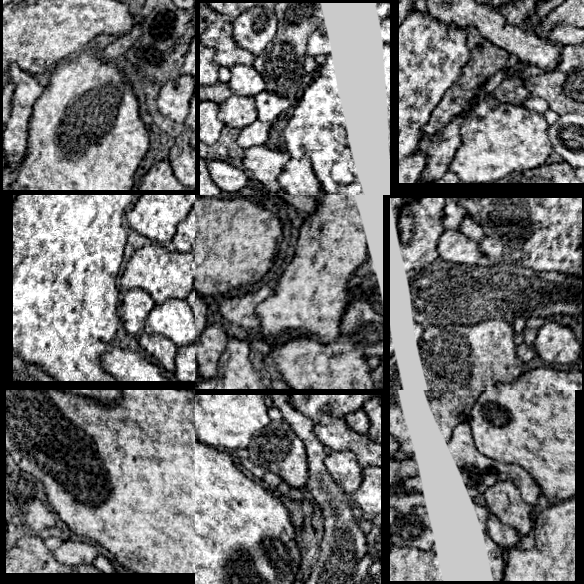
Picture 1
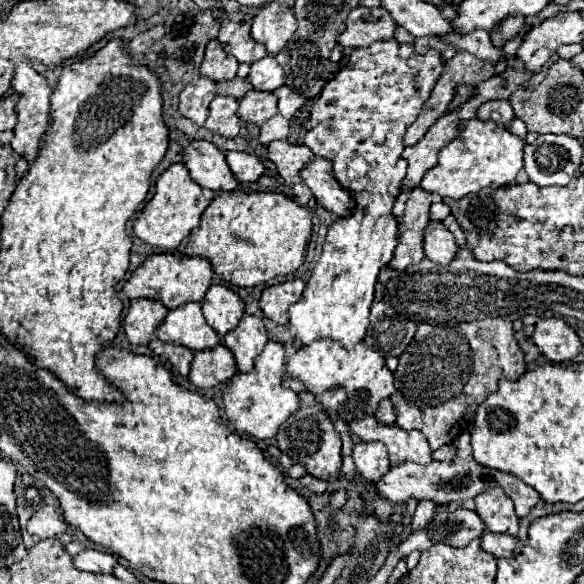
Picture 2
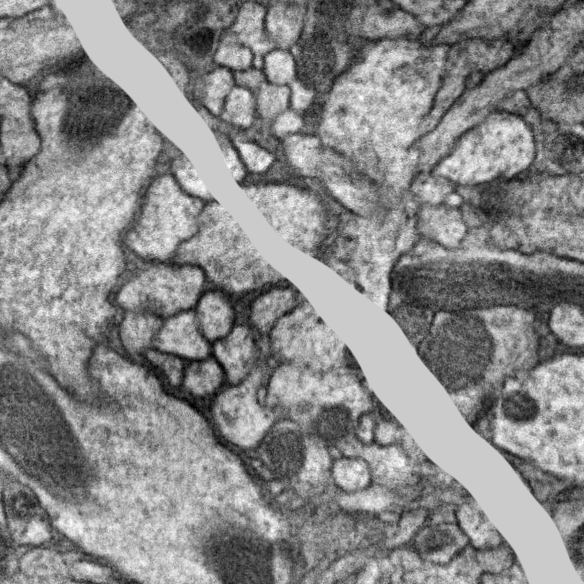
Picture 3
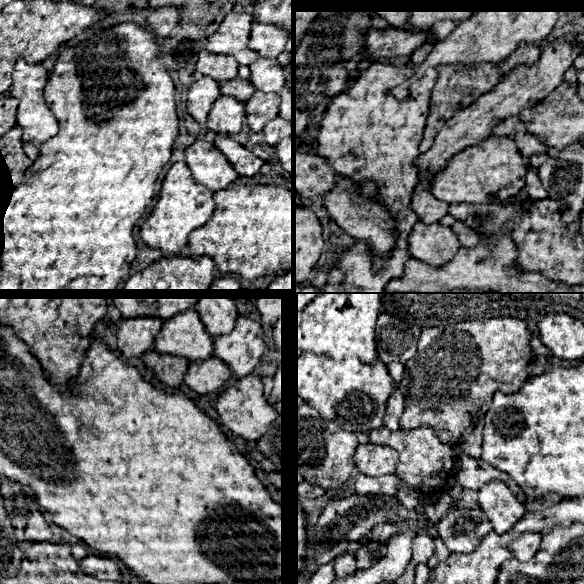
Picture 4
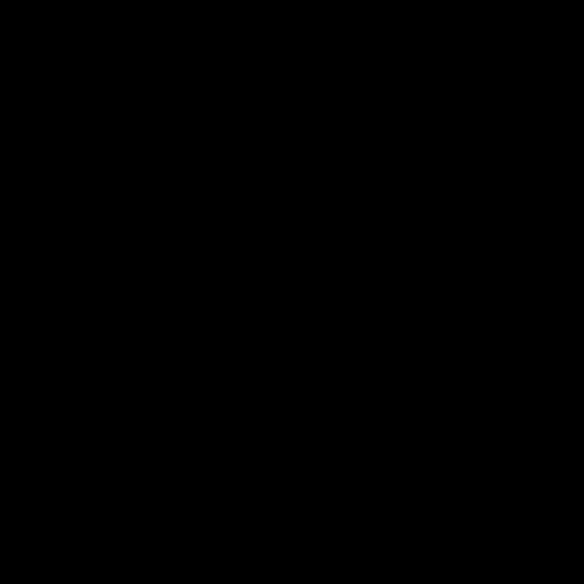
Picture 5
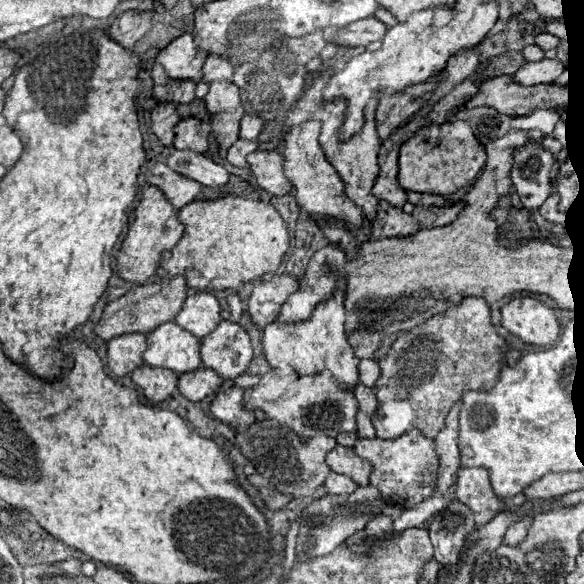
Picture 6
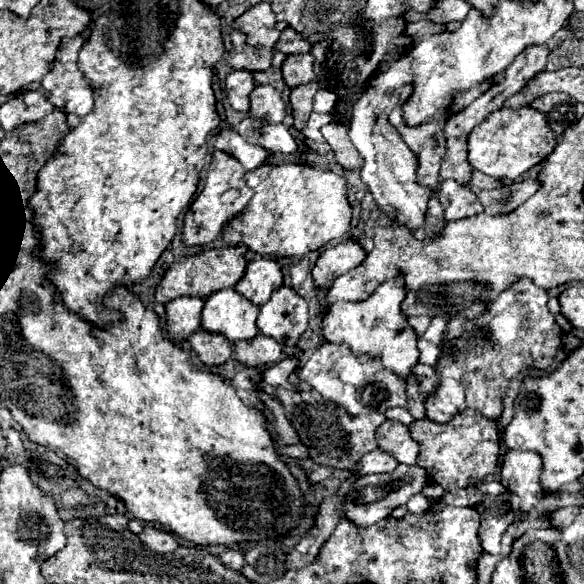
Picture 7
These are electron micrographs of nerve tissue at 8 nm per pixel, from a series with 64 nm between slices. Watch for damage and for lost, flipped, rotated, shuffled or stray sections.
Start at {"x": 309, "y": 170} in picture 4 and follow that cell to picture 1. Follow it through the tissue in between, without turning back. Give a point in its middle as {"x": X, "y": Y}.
{"x": 267, "y": 165}

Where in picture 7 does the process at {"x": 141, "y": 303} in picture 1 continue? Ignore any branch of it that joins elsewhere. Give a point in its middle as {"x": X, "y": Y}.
{"x": 184, "y": 314}

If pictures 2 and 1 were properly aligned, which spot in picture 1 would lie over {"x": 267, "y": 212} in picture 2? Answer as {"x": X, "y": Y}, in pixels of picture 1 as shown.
{"x": 237, "y": 216}

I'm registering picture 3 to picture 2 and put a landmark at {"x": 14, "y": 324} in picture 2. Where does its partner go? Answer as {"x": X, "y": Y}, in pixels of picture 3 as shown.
{"x": 9, "y": 328}

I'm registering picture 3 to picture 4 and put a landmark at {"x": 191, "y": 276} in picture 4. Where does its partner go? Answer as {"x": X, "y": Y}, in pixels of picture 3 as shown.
{"x": 183, "y": 287}

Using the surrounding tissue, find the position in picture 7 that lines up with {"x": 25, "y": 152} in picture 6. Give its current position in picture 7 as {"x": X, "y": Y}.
{"x": 95, "y": 107}

